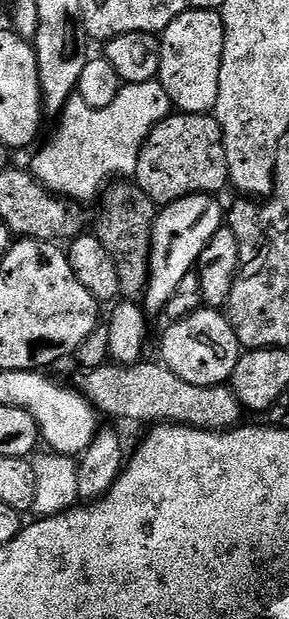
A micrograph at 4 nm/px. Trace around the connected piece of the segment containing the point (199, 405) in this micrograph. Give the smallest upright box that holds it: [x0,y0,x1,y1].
[72,361,244,431]

